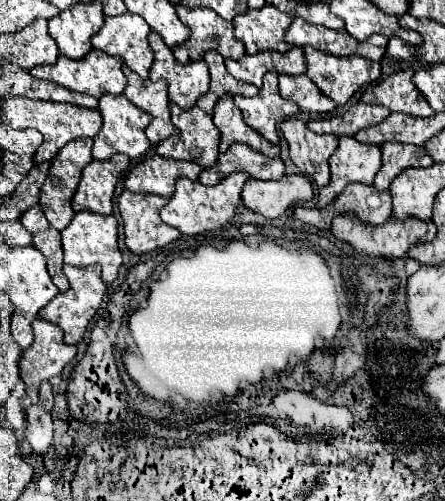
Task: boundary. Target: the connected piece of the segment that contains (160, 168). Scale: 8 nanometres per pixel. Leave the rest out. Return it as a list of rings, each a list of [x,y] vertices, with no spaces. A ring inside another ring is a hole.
[[[151,149],[145,161],[137,163],[131,171],[125,173],[125,187],[135,193],[159,193],[163,197],[171,197],[175,191],[175,179],[187,177],[195,181],[203,167],[189,161],[165,159]]]

